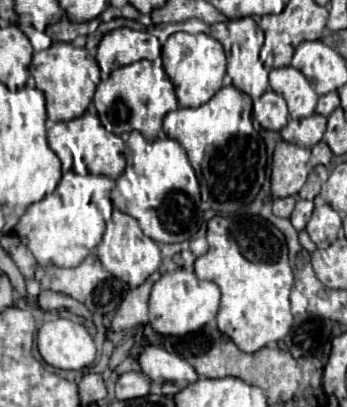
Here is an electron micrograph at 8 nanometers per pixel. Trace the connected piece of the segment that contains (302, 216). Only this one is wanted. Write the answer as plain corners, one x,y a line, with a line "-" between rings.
297,200
295,210
293,210
293,214
291,214
291,224
293,224
293,228
301,232
301,230
307,226
307,222
309,222
311,212
313,212
313,202
311,202
311,200

